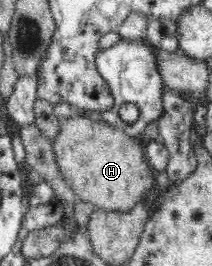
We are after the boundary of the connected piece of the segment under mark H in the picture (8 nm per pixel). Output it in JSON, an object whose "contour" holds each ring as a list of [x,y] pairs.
{"contour":[[[74,113],[66,119],[60,119],[60,135],[56,137],[53,151],[60,175],[73,189],[78,200],[93,203],[96,209],[127,214],[131,209],[134,210],[136,205],[150,201],[152,198],[150,189],[154,187],[154,175],[152,168],[145,161],[143,146],[141,138],[130,137],[121,129],[112,127],[100,119],[96,121],[87,114]]]}

